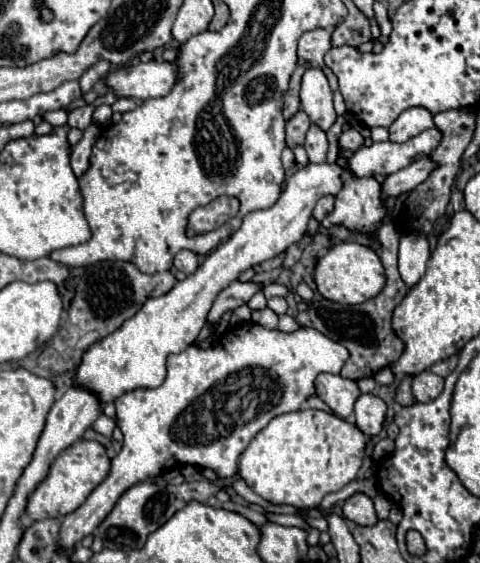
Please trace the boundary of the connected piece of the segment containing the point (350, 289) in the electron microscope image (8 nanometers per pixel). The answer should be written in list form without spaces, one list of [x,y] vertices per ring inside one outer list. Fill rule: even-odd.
[[[339,243],[339,245],[333,245],[327,251],[327,255],[323,255],[317,261],[315,285],[325,299],[343,303],[343,305],[355,305],[375,297],[375,293],[383,289],[385,271],[383,271],[379,255],[371,247],[359,245],[359,243]]]

